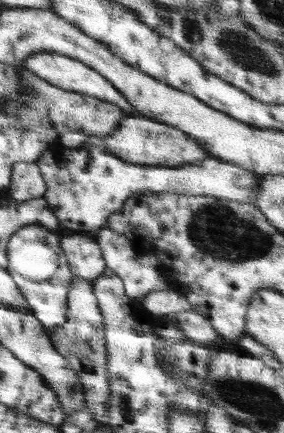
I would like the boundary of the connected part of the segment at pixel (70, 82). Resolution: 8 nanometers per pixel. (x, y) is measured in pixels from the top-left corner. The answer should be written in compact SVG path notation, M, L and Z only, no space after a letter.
M40 52L34 55L30 55L28 59L24 59L21 67L24 67L36 76L44 79L44 81L60 87L66 91L73 91L76 93L81 93L83 95L88 95L89 97L100 99L101 101L116 105L120 107L124 113L130 113L131 115L137 115L137 112L132 108L125 98L124 95L121 95L120 91L114 88L106 77L101 76L100 73L94 71L94 69L84 65L84 63L72 59L67 55L62 55L56 52Z

